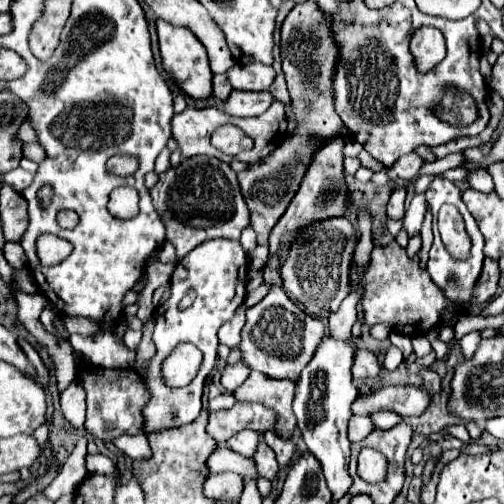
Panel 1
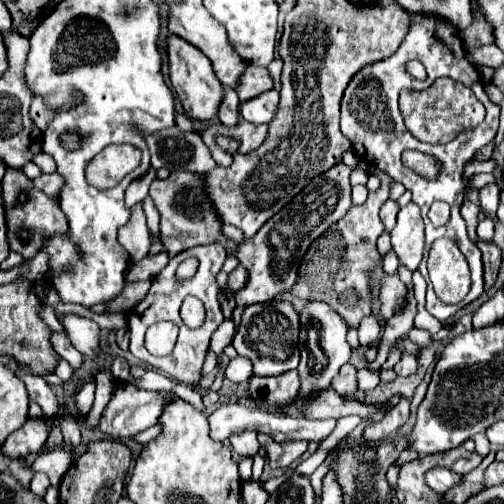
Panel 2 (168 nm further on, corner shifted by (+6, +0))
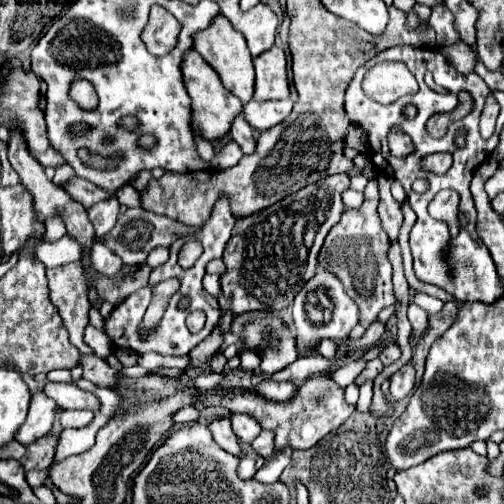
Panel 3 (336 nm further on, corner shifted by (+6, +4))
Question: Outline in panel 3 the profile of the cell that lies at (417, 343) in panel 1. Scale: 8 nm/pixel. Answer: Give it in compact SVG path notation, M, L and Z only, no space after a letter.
M377 358L377 360L371 360L371 362L367 362L367 366L365 366L365 370L359 374L359 378L355 380L357 384L361 384L363 380L373 380L379 372L382 372L384 369L383 362Z

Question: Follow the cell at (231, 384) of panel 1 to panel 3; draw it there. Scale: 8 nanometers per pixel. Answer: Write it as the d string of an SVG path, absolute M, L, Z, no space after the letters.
M245 350L241 356L241 368L243 370L249 370L249 372L253 372L253 370L257 370L259 368L259 356L255 354L255 352L251 352L251 350Z

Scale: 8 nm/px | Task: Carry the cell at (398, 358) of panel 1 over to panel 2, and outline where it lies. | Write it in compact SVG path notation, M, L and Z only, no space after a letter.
M367 368L357 370L357 388L359 390L367 392L377 384L379 384L379 372L367 372Z

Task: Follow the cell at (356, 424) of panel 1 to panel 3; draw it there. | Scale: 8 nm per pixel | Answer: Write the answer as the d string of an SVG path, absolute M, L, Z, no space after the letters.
M231 412L225 414L225 416L215 418L215 420L209 424L209 430L211 430L213 440L215 440L223 450L239 456L239 452L241 452L241 442L237 440L237 436L233 434L233 428L231 428Z

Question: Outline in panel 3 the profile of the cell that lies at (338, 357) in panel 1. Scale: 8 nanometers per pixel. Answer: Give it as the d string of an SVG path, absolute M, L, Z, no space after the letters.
M319 268L317 274L301 288L293 300L293 322L299 356L319 356L317 346L321 340L343 342L349 336L351 328L359 322L359 308L345 294L341 282L327 270Z

